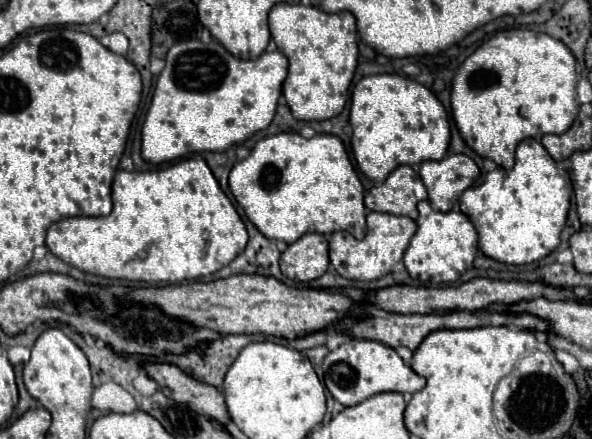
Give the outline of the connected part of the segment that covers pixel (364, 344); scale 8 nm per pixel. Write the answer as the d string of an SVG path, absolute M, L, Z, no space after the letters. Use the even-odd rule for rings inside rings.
M352 338L346 344L342 344L338 350L328 352L328 356L324 358L322 370L324 370L326 388L342 406L360 404L362 400L380 392L414 394L422 390L426 384L422 376L418 376L410 366L402 362L402 358L396 354L394 348L376 340L362 340L362 338Z

